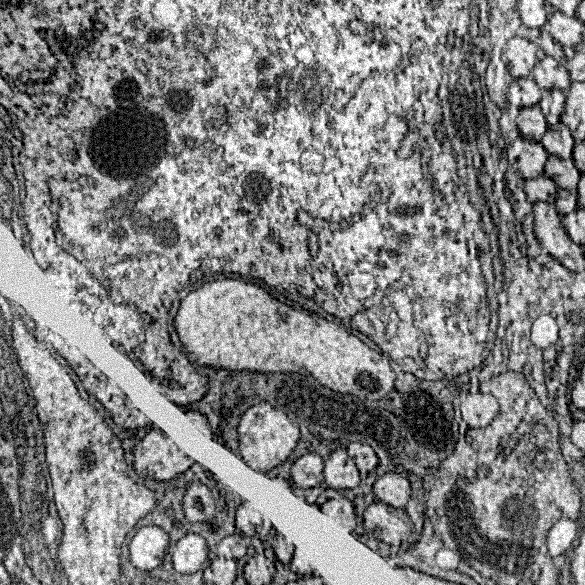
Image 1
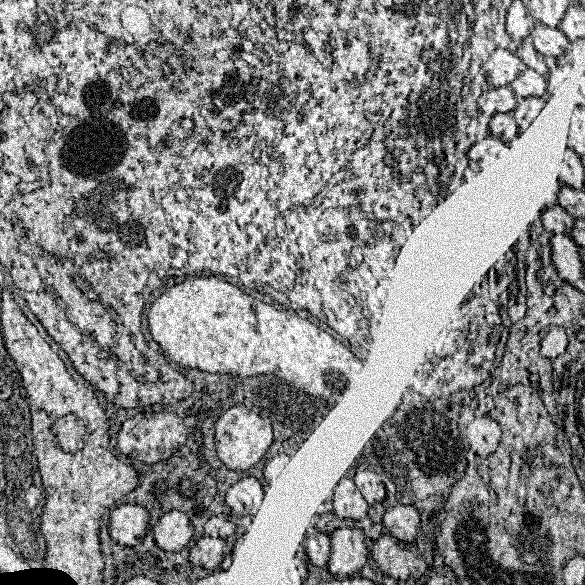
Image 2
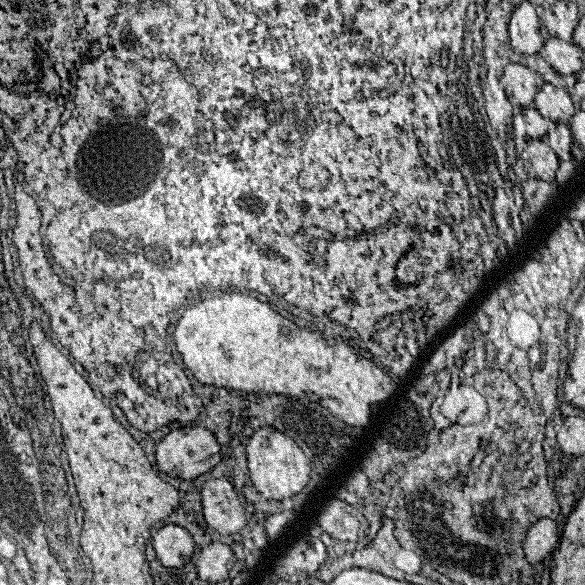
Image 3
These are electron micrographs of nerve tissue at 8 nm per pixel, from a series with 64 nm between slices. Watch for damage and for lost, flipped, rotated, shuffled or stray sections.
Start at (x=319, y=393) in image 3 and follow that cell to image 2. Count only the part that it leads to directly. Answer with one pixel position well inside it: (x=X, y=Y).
(x=206, y=324)

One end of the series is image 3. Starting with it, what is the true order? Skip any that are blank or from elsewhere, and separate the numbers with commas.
3, 1, 2

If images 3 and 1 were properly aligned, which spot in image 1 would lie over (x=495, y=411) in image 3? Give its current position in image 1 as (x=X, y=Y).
(x=511, y=411)

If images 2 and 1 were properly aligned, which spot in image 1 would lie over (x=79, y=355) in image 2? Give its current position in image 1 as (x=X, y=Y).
(x=89, y=372)

